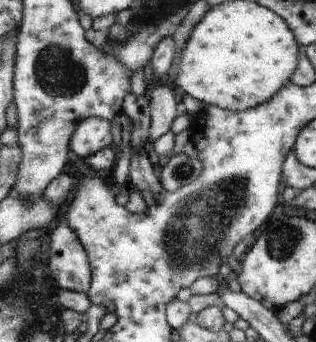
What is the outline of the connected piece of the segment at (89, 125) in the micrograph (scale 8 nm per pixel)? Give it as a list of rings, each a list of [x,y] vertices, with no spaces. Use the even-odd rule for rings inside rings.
[[[90,117],[78,124],[70,141],[70,153],[85,161],[94,153],[101,152],[103,147],[109,147],[111,131],[109,123],[101,118]]]

